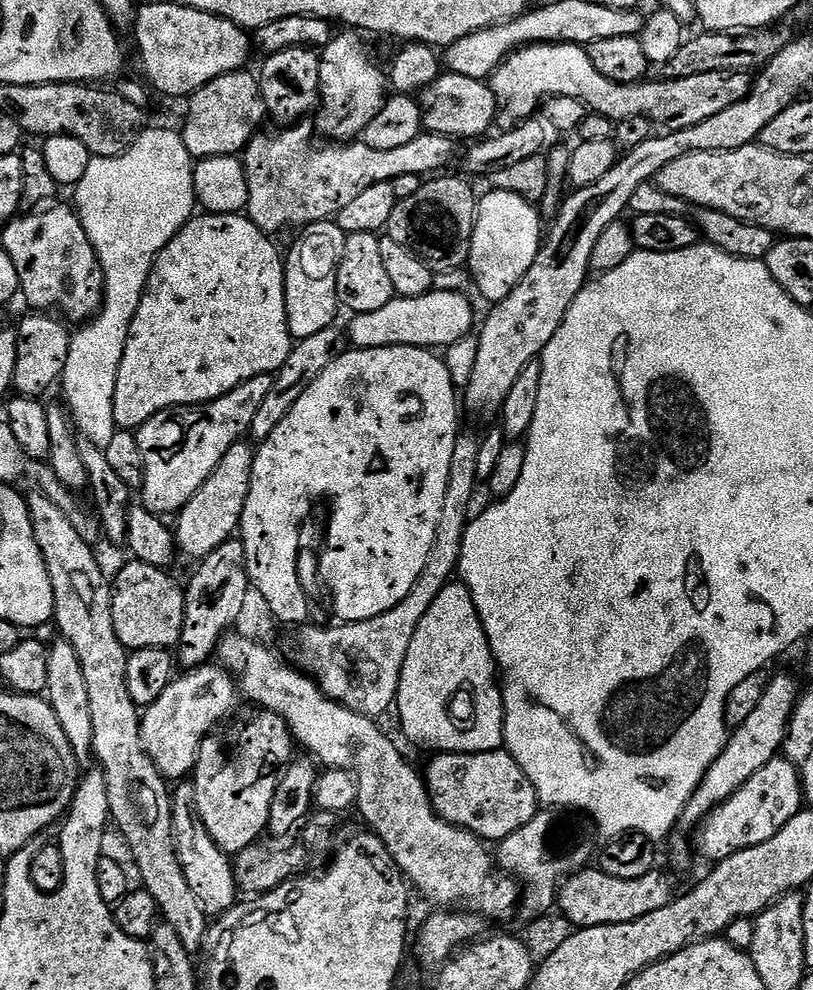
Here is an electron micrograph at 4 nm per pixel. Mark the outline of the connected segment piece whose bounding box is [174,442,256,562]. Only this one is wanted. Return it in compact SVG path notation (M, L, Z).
M241 442L230 446L230 450L226 450L226 454L222 454L222 462L218 462L218 466L214 466L214 474L210 474L210 478L206 478L206 482L202 482L202 486L190 498L190 502L186 502L186 506L180 509L175 517L177 520L176 524L174 523L174 535L177 549L183 555L185 552L192 559L192 562L203 560L211 552L218 550L218 546L222 546L222 542L233 539L237 535L242 510L246 506L246 498L250 494L252 463L255 457L256 454L251 443Z

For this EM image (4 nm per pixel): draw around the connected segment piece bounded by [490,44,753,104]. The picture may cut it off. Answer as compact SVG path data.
M529 44L516 49L511 56L507 56L501 62L499 68L490 77L490 87L496 100L540 100L547 101L549 96L565 96L566 98L578 98L583 104L587 100L733 100L742 102L742 98L748 96L753 86L751 79L744 74L725 74L724 72L712 72L695 74L693 77L681 80L665 80L663 78L639 84L619 84L606 74L598 74L594 70L594 62L590 62L587 47L578 44Z

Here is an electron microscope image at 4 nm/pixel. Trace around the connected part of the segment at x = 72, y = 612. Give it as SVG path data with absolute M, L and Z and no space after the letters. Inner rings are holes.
M43 492L33 493L27 497L28 513L38 550L42 550L50 574L50 586L54 586L54 624L59 635L74 646L78 662L82 662L82 674L86 674L86 690L90 690L90 715L94 722L92 756L106 778L111 823L124 835L140 871L139 883L154 898L163 923L174 926L188 952L199 953L208 936L210 918L198 906L198 898L194 898L190 882L182 874L176 841L172 839L170 784L146 754L140 737L142 712L126 690L126 662L130 652L114 634L109 577L104 577L91 546L72 525L70 517L58 510Z

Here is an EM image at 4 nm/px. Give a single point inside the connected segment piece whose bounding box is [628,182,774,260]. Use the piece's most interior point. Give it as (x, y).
(736, 237)

